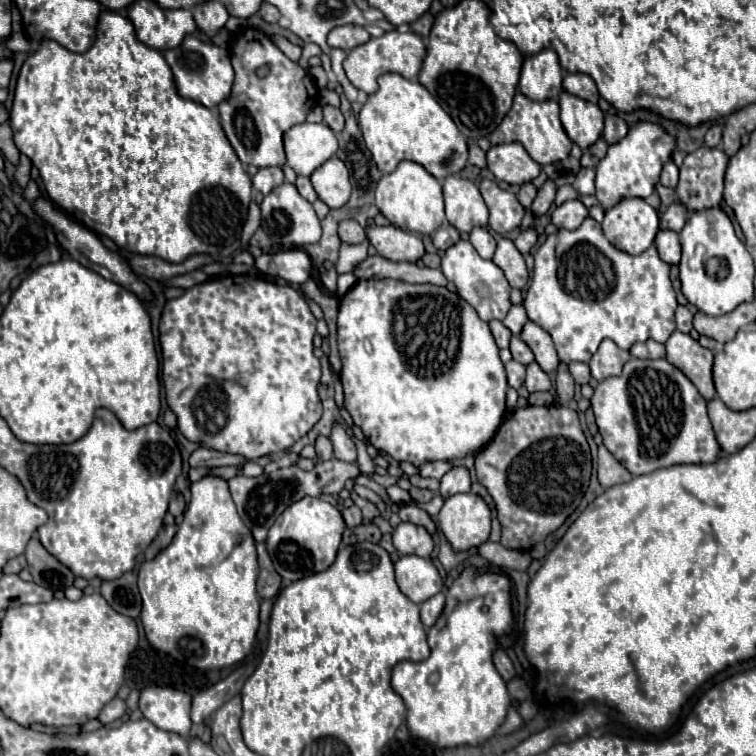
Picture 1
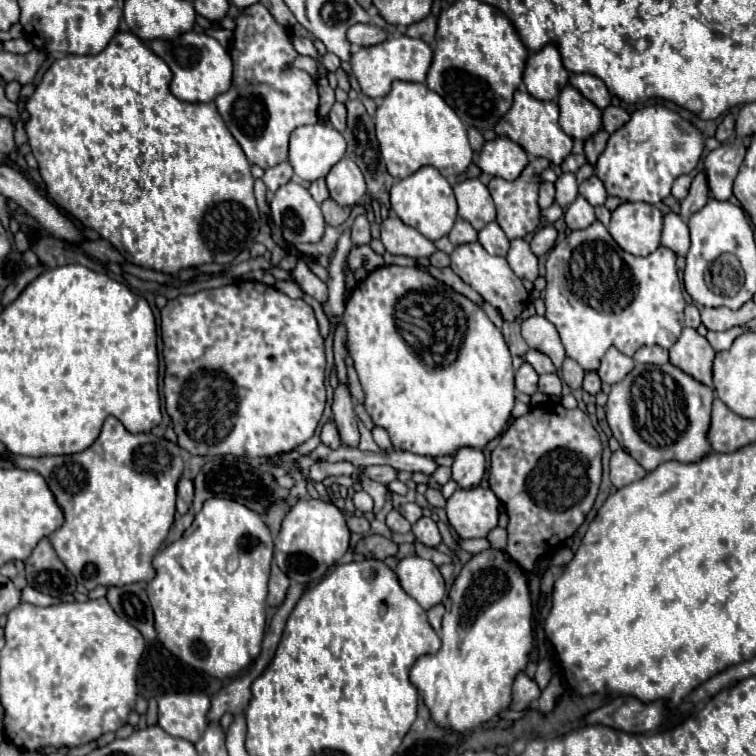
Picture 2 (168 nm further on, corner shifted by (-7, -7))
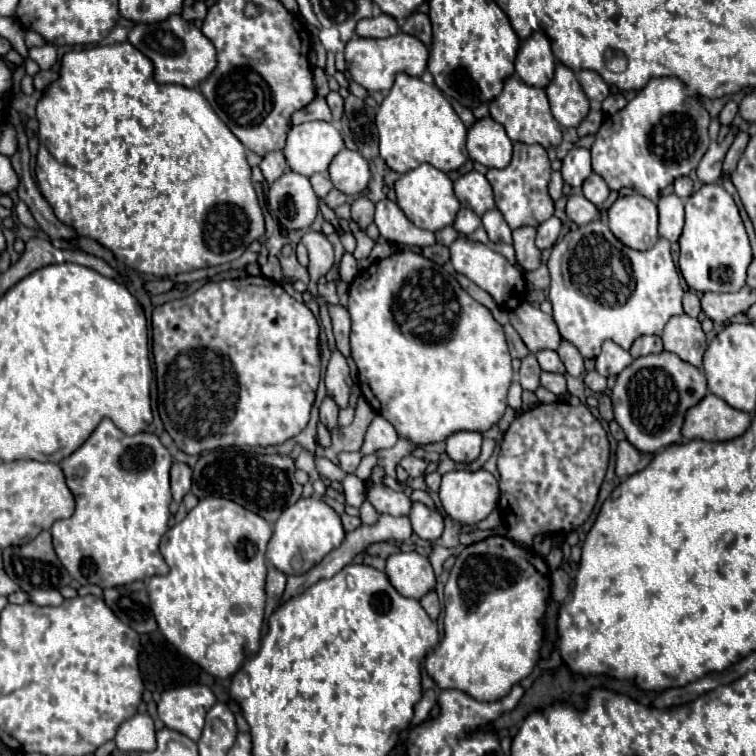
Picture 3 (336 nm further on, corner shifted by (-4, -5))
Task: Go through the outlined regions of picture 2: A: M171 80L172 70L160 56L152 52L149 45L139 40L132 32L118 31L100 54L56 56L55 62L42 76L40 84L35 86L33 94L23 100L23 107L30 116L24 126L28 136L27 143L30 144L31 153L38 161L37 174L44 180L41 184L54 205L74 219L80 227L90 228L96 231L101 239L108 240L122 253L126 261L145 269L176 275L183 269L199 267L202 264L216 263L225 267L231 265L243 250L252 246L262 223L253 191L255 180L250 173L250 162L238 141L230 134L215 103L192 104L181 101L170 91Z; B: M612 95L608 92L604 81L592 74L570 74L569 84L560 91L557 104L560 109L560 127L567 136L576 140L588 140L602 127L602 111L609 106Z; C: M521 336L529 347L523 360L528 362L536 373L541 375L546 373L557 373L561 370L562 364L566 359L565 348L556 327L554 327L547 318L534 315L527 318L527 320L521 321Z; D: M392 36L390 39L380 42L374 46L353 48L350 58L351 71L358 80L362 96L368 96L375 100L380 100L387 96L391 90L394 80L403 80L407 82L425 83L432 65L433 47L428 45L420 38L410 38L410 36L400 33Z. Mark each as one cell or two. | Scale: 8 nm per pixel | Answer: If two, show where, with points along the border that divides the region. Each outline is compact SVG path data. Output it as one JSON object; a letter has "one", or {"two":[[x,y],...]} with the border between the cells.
{"A":"one","B":{"two":[[569,84],[573,85],[601,111]]},"C":{"two":[[529,349],[533,348],[541,351],[551,361],[557,371]]},"D":"one"}

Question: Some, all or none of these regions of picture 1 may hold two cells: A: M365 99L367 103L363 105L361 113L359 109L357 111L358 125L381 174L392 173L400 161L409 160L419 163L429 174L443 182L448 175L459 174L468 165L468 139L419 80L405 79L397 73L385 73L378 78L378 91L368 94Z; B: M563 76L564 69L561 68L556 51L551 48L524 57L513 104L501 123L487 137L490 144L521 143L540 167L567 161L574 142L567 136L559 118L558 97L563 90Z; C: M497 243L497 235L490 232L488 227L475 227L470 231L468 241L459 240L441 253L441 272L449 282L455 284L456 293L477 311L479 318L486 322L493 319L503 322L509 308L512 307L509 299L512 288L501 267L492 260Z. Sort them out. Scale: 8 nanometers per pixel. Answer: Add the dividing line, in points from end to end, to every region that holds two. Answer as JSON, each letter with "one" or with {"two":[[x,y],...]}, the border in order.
{"A":"one","B":{"two":[[517,90],[533,100],[544,100],[547,98],[557,100]]},"C":{"two":[[468,240],[478,254],[483,258],[491,260]]}}

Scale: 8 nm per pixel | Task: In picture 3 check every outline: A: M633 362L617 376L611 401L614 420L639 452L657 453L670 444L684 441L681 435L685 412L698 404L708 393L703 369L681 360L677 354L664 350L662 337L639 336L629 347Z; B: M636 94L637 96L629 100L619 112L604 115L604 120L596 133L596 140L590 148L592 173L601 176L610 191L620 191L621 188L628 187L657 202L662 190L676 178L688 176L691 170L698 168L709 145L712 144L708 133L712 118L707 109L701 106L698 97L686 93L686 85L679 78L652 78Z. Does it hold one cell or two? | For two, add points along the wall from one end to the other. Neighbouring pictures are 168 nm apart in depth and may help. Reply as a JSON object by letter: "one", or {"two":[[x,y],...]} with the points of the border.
{"A":{"two":[[663,351],[639,355],[634,359]]},"B":"one"}

